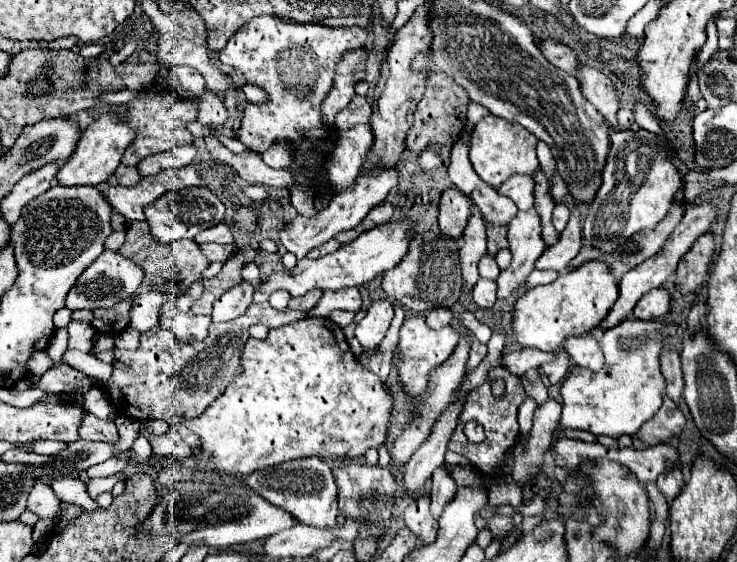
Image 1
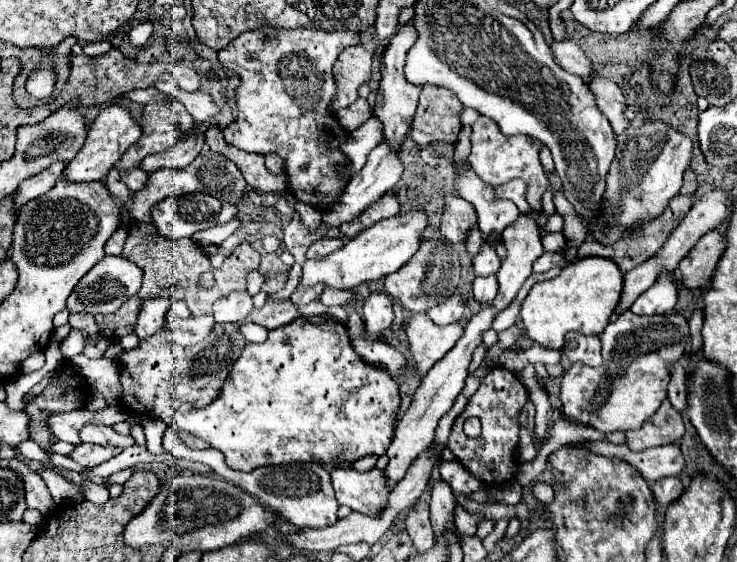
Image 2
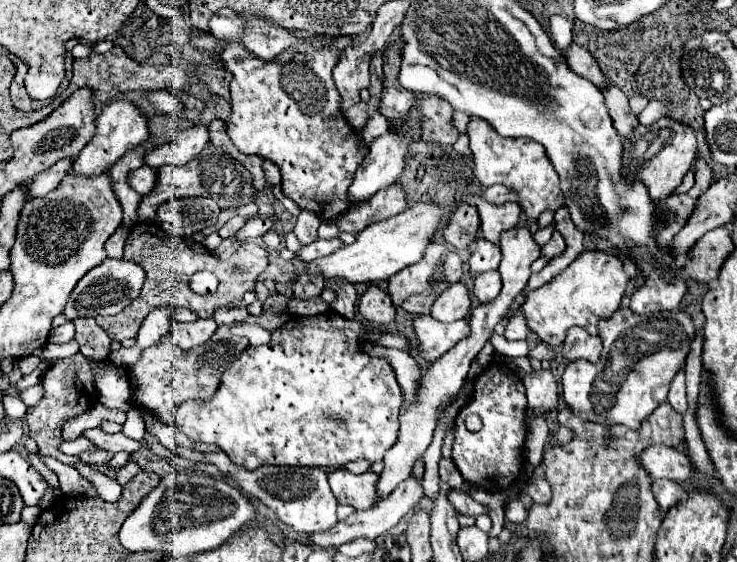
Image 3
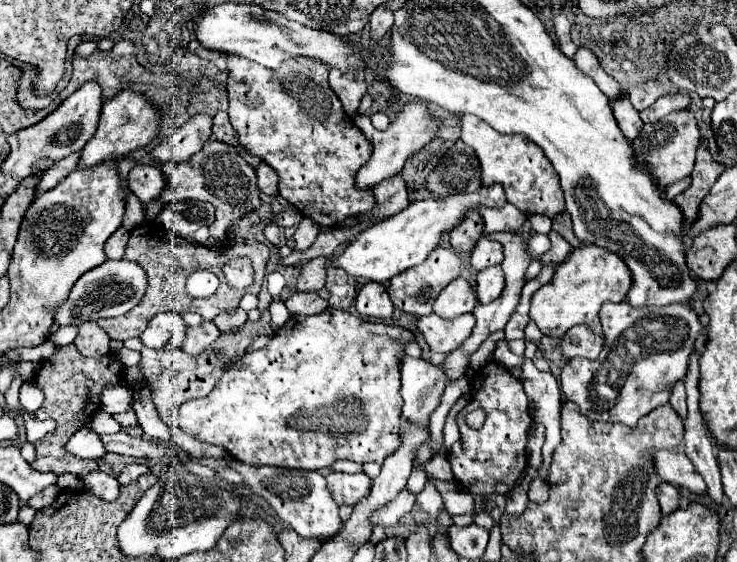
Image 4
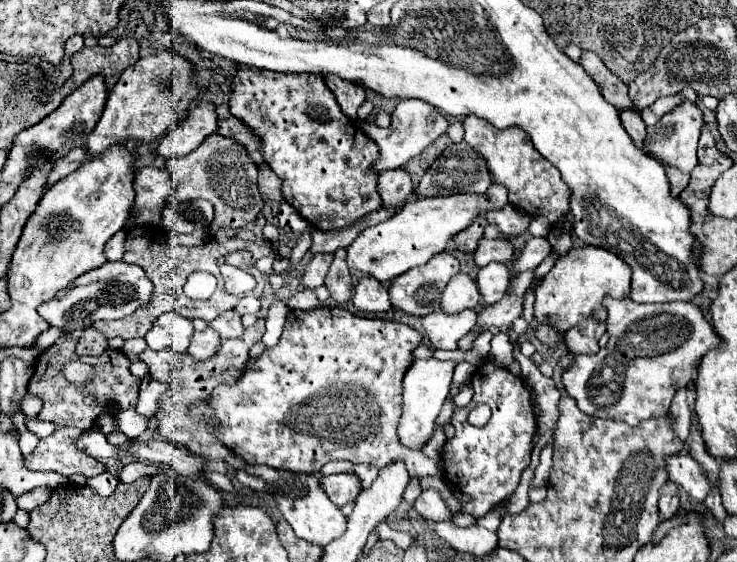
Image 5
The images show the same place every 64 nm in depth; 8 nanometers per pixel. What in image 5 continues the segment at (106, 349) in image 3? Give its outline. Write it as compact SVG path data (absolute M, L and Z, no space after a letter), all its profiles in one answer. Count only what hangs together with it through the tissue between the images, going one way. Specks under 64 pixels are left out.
M94 326L84 328L78 344L76 344L76 354L80 356L100 356L108 348L108 340L104 334L100 334Z

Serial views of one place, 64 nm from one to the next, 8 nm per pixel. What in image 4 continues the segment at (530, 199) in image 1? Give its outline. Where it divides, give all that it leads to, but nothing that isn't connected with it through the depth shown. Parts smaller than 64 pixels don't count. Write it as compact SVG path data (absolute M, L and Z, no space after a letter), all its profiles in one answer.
M492 184L488 188L480 188L472 194L454 194L454 196L446 196L446 198L428 198L428 200L412 202L406 210L398 212L396 216L376 222L374 226L360 232L356 236L356 240L352 240L348 244L348 248L336 258L334 264L338 268L346 270L348 276L384 284L392 276L424 262L426 256L430 254L430 250L434 250L440 244L440 236L444 232L452 230L452 226L456 226L456 222L460 222L460 218L464 216L464 210L476 208L480 204L490 206L490 208L504 206L506 204L504 188Z

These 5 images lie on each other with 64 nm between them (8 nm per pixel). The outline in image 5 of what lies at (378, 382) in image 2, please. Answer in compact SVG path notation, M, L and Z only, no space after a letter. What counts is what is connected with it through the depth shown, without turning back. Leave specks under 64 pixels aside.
M322 306L312 312L302 312L302 310L290 310L288 312L288 322L284 326L284 332L274 348L266 348L256 360L248 360L246 366L242 368L242 374L234 384L222 384L212 392L212 398L208 402L198 402L190 408L190 414L194 418L208 418L214 424L214 438L228 446L236 456L240 456L246 464L266 464L272 468L284 468L292 472L318 472L326 462L332 460L350 460L352 464L374 464L378 468L384 468L388 462L402 458L408 466L410 476L442 476L444 466L442 460L437 458L426 458L417 450L404 448L398 440L396 428L400 420L400 408L402 408L402 374L408 370L412 364L412 350L422 342L420 332L416 332L410 326L404 326L400 322L388 322L388 320L374 320L374 318L362 318L352 315L348 310L342 310L338 306Z

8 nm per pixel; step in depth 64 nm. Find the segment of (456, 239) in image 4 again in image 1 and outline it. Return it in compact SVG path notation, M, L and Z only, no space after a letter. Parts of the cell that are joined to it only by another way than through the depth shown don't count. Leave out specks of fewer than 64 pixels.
M450 186L442 192L438 204L438 224L440 230L452 238L460 238L468 214L472 214L472 202L456 186Z

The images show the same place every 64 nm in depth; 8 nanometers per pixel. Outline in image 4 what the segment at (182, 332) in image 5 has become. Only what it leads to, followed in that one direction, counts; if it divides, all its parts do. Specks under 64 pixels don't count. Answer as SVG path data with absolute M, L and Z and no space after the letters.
M160 312L148 322L146 330L140 334L140 340L142 340L144 346L156 348L156 350L164 348L170 342L170 338L174 338L174 342L178 346L182 346L184 330L186 330L186 324L180 318L180 314L176 314L176 312Z

